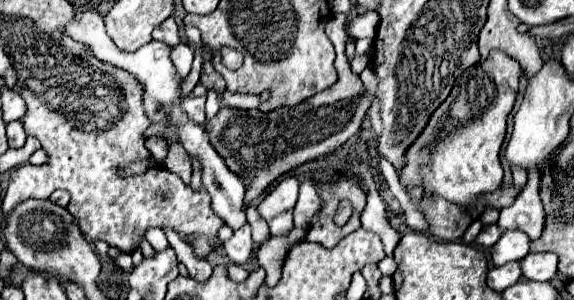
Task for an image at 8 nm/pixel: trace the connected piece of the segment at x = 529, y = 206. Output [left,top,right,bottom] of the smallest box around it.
[499,169,545,241]

